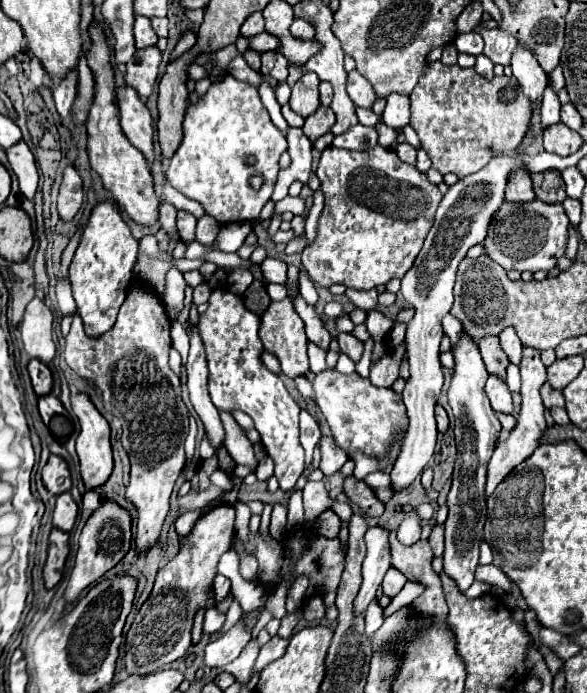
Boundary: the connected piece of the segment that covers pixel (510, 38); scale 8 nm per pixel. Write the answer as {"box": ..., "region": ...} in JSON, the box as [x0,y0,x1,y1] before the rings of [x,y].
{"box":[475,22,517,64],"region":[[[483,22],[475,28],[475,32],[481,34],[481,38],[485,40],[485,56],[493,62],[493,64],[509,64],[509,56],[513,54],[513,48],[517,46],[517,40],[513,34],[501,30],[501,28],[487,28]]]}

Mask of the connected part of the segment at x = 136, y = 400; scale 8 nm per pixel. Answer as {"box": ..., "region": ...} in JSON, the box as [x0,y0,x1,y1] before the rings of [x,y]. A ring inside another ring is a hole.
{"box":[65,284,189,552],"region":[[[135,284],[131,286],[123,306],[119,308],[117,320],[113,328],[97,338],[91,338],[83,330],[81,318],[75,314],[71,322],[71,332],[65,338],[65,362],[67,366],[77,372],[83,380],[93,382],[95,388],[101,390],[105,408],[111,410],[123,424],[123,436],[121,444],[131,460],[131,482],[127,486],[125,498],[135,506],[135,552],[149,550],[161,532],[163,520],[169,512],[169,496],[175,486],[175,480],[179,478],[183,466],[185,466],[185,438],[189,432],[189,412],[187,406],[181,400],[181,380],[179,376],[169,368],[169,350],[171,350],[171,338],[169,338],[171,322],[167,318],[167,312],[163,308],[163,302],[157,294],[147,292],[143,286]]]}

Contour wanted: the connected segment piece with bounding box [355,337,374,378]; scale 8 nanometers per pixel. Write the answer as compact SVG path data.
M370 337L367 342L364 343L364 351L360 361L356 364L355 371L363 378L368 378L371 366L371 354L373 351L374 342Z

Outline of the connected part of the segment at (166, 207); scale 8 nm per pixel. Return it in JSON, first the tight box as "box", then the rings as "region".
{"box":[159,202,177,236],"region":[[[165,202],[161,208],[159,208],[159,214],[161,214],[161,226],[167,230],[167,232],[173,232],[177,236],[177,228],[175,228],[175,214],[177,214],[177,208],[169,202]]]}

